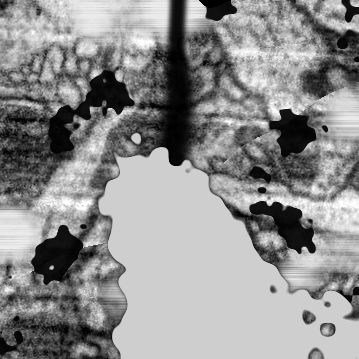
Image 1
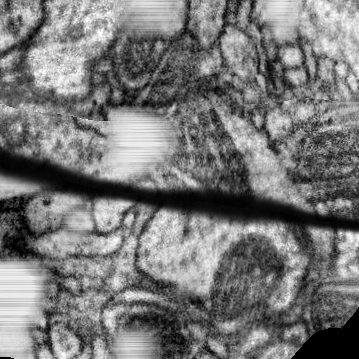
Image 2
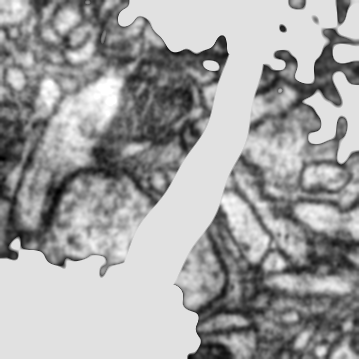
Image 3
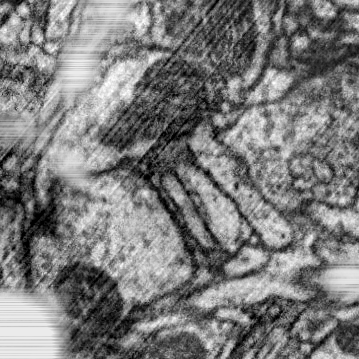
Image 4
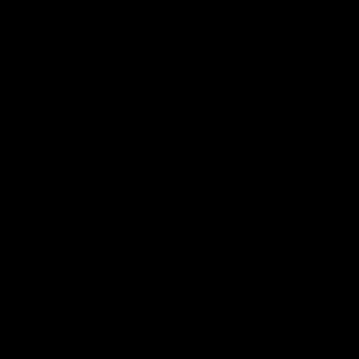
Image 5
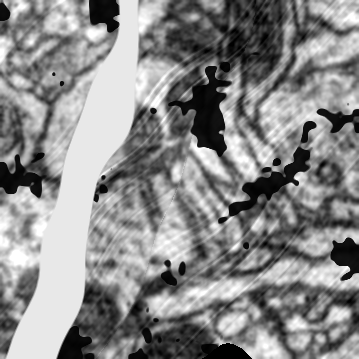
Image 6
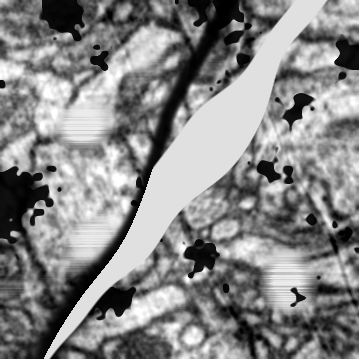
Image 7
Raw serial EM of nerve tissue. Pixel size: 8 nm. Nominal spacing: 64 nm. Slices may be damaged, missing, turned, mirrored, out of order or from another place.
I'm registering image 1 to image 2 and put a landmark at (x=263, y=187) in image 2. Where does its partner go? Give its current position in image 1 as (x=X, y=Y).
(x=92, y=163)

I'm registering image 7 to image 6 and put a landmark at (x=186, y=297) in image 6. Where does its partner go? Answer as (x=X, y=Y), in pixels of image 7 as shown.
(x=150, y=308)

